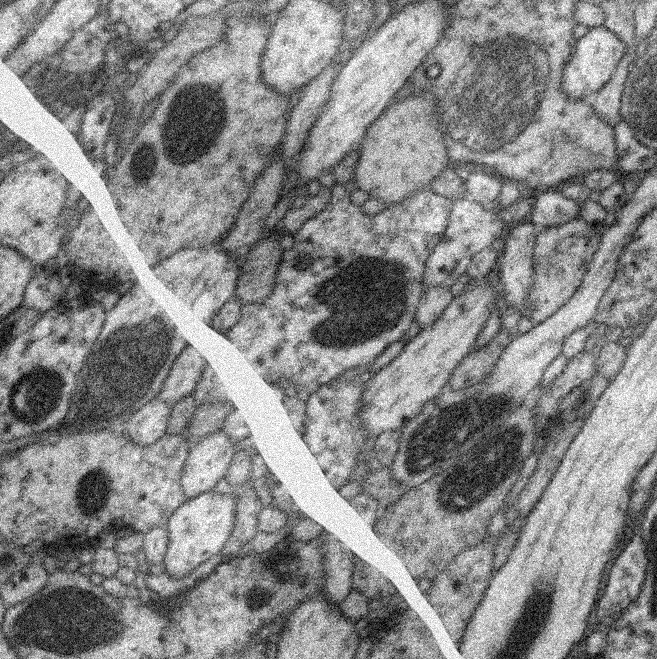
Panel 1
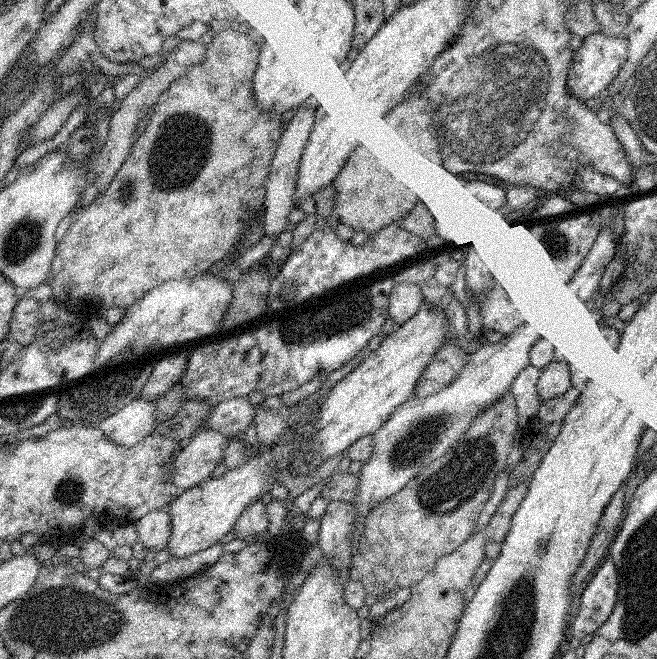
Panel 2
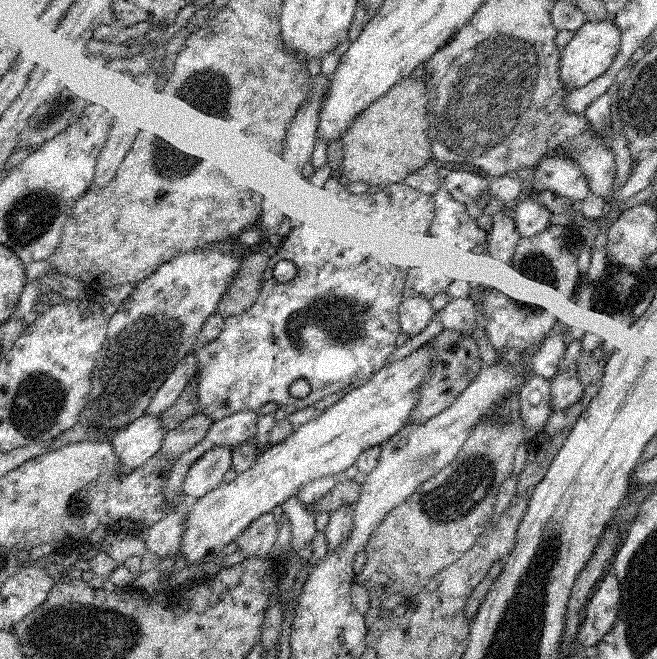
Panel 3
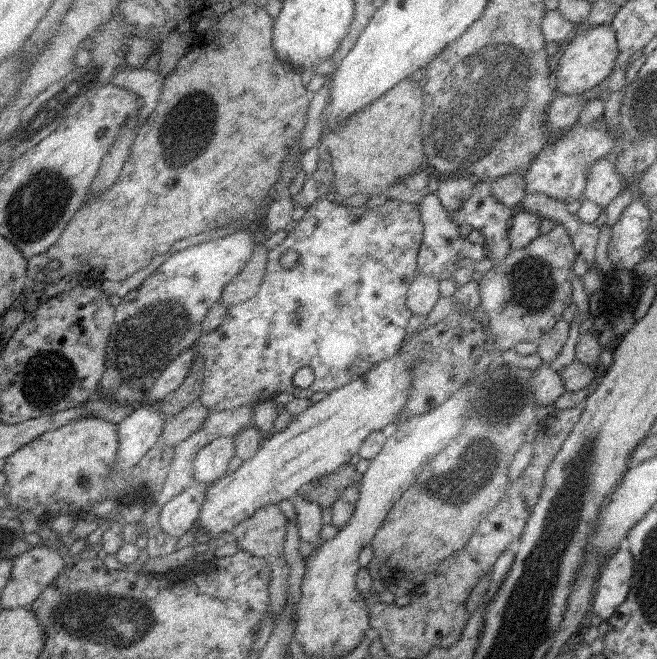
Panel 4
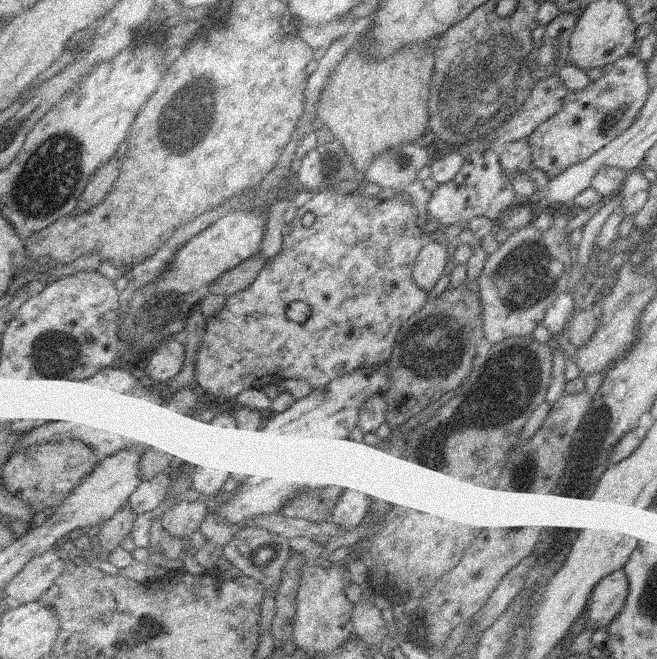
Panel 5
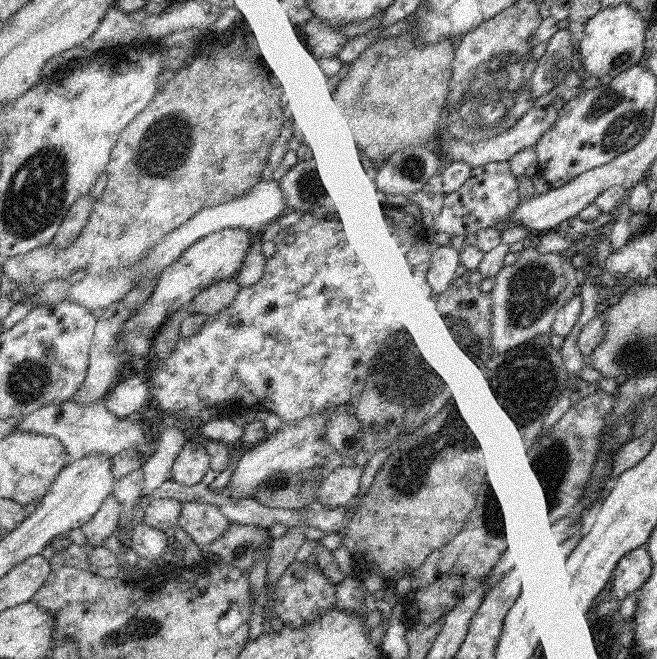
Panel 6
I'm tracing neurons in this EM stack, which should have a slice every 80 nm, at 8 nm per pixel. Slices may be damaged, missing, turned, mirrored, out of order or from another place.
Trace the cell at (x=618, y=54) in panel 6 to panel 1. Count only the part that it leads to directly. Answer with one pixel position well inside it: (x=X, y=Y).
(x=597, y=56)

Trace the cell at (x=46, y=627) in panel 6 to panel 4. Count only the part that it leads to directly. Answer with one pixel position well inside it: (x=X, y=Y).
(x=12, y=644)

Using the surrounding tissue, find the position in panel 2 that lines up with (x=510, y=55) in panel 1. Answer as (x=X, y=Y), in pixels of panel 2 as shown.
(x=508, y=66)

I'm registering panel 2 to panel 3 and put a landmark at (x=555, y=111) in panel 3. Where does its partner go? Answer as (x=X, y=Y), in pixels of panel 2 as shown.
(x=569, y=115)

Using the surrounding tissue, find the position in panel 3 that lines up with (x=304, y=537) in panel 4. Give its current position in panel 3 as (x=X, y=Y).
(x=299, y=546)

